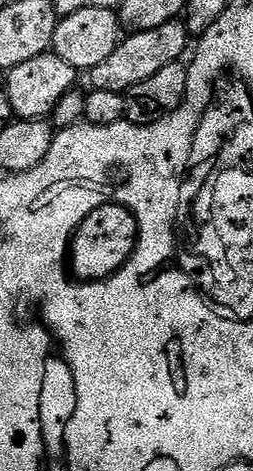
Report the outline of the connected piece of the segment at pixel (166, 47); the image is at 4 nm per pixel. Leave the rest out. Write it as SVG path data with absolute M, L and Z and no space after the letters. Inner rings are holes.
M180 19L167 22L167 26L159 26L156 30L143 30L126 35L117 45L115 54L110 54L104 62L99 62L99 66L88 69L87 76L96 90L127 93L131 90L131 86L147 82L147 78L163 70L163 66L178 63L189 40L191 41L191 33Z

